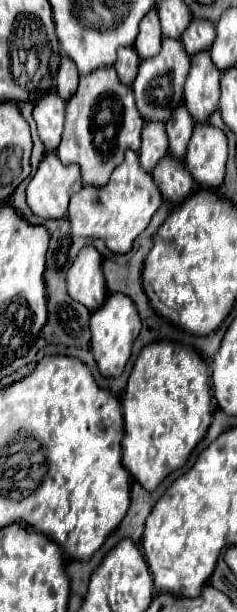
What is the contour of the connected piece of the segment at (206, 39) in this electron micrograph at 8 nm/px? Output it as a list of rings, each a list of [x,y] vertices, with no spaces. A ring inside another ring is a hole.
[[[193,19],[191,25],[185,29],[181,41],[185,45],[185,51],[189,55],[195,55],[199,51],[209,51],[213,45],[213,39],[217,37],[215,25],[203,19]]]

